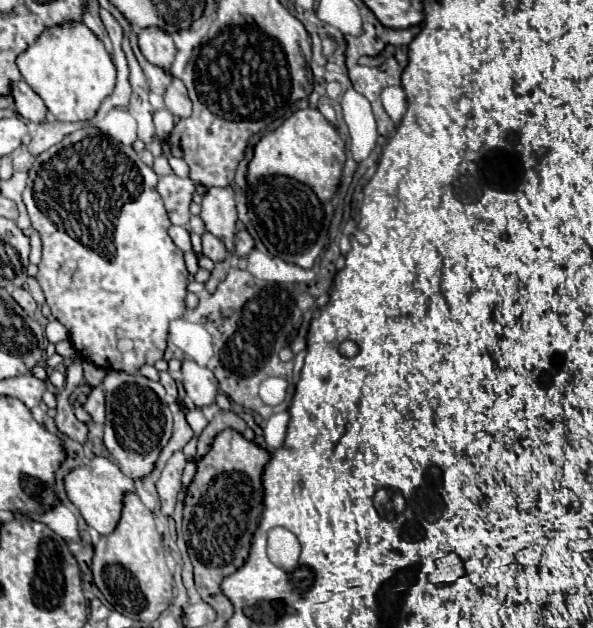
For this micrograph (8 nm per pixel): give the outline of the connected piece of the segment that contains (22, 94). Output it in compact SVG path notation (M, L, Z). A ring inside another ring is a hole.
M24 80L14 84L12 96L14 96L14 102L16 102L16 110L24 120L34 122L34 124L42 124L46 120L46 114L48 114L46 104Z

